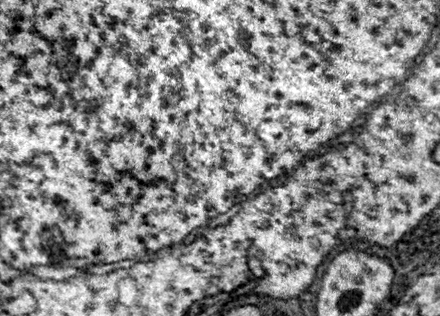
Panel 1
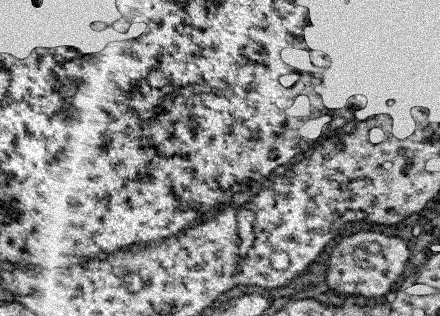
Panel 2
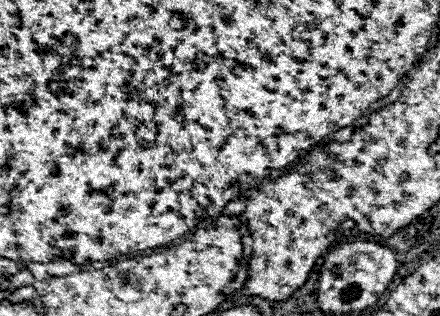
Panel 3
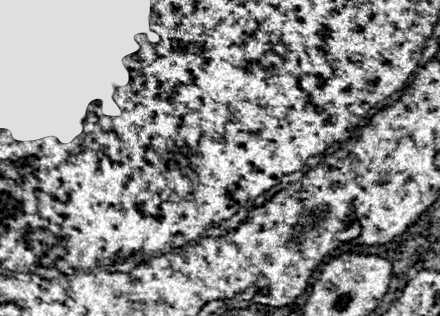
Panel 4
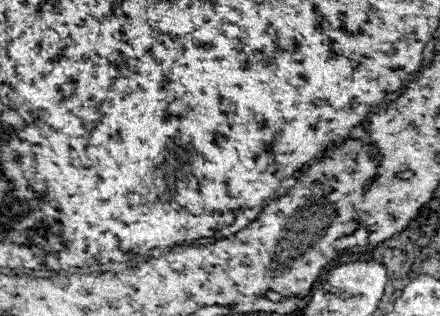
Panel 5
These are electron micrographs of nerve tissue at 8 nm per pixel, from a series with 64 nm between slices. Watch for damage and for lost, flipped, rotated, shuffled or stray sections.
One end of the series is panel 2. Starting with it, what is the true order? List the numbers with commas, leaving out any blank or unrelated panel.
2, 3, 1, 4, 5

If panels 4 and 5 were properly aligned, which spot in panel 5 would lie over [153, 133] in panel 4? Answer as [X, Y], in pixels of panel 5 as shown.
[154, 133]

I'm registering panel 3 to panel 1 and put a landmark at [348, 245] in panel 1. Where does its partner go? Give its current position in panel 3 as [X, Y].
[345, 242]

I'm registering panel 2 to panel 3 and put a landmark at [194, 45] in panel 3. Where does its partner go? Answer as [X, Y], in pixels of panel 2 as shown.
[194, 41]

